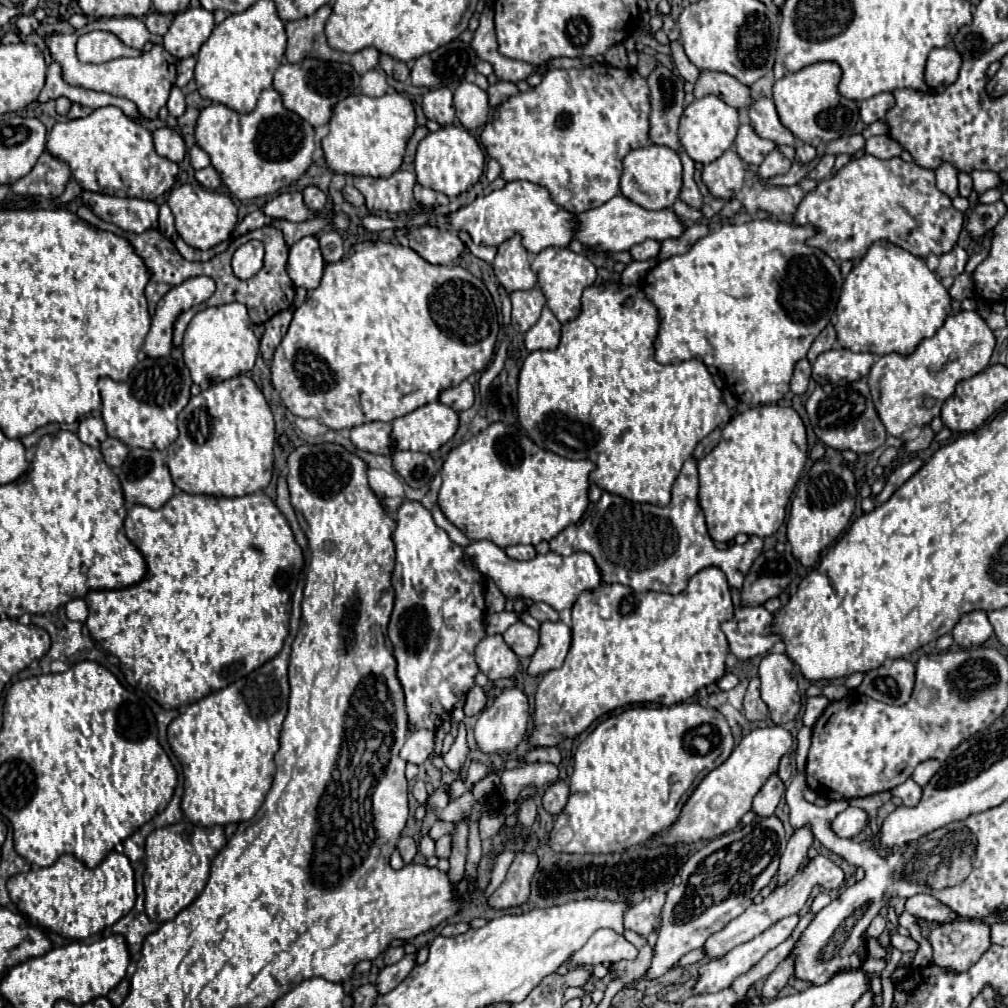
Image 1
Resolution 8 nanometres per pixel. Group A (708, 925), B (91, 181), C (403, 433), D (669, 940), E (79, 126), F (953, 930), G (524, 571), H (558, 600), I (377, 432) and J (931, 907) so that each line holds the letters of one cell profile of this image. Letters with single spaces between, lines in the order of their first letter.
A D
B E
C
F
G H
I
J

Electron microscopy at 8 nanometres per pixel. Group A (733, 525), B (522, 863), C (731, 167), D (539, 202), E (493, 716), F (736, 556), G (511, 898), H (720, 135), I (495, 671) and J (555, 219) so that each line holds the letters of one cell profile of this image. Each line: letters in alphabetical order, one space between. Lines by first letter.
A
B G
C
D J
E
F
H
I

